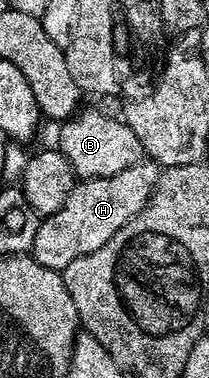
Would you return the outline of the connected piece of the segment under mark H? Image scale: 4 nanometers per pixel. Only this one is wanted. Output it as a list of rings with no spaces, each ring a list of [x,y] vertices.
[[[142,161],[115,173],[115,177],[81,179],[77,188],[67,197],[67,205],[59,213],[47,215],[41,219],[35,233],[35,245],[31,257],[52,271],[64,271],[75,257],[95,253],[127,225],[142,209],[149,204],[153,190],[161,182],[162,168],[152,161]]]

